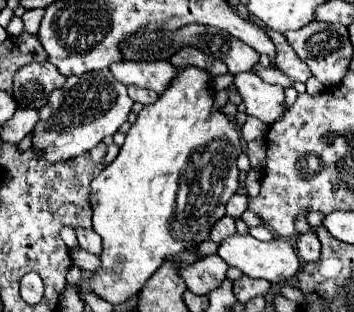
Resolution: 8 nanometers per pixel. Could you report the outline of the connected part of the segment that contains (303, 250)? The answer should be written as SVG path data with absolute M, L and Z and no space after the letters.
M301 234L297 240L297 252L305 262L317 262L321 254L321 242L315 234Z

